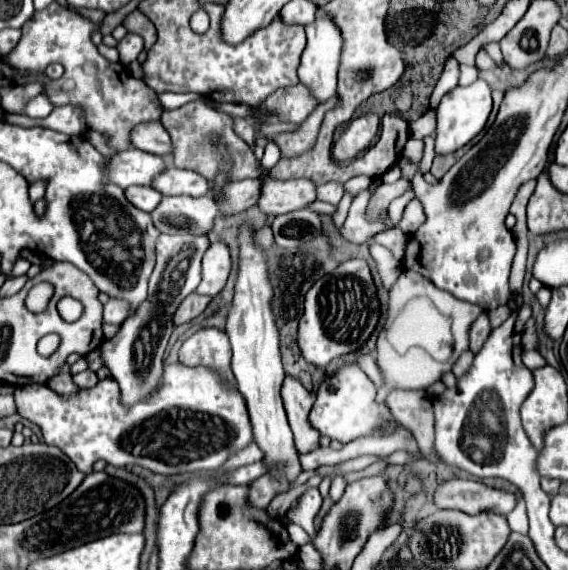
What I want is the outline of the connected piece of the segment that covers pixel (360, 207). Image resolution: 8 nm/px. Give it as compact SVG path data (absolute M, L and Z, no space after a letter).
M369 190L359 192L353 198L353 204L349 208L349 216L341 228L341 234L349 240L349 242L367 242L371 240L375 234L383 232L387 226L385 224L371 224L365 220L365 208L369 202Z

